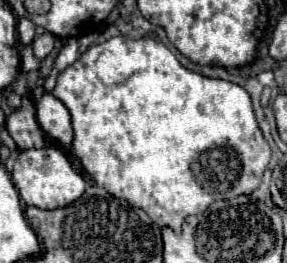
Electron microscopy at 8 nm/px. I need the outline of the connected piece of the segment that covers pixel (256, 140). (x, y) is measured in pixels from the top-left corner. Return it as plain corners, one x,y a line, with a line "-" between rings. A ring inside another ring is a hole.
115,36
109,38
103,44
91,46
75,64
71,64
65,72
59,74
57,78
57,86
53,90
53,94
69,108
71,112
71,120
73,120
73,144
71,150
73,154
81,160
83,168
87,170
87,174
105,190
109,190
109,194
113,194
115,198
127,200
131,206
141,208
149,214
149,218
163,226
173,228
175,232
181,232
181,224
187,216
191,214
201,214
203,210
207,210
215,200
231,200
237,198
241,194
251,194
263,178
263,172
269,164
271,158
271,148
267,144
267,140
261,134
261,128
257,124
255,112
253,112
253,104
251,104
251,96
249,92
235,84
235,82
227,82
221,78
207,78
203,74
197,74
193,70
187,70
185,66
179,64
179,60
175,58
175,54
159,40
153,38
139,38
133,40
129,36

